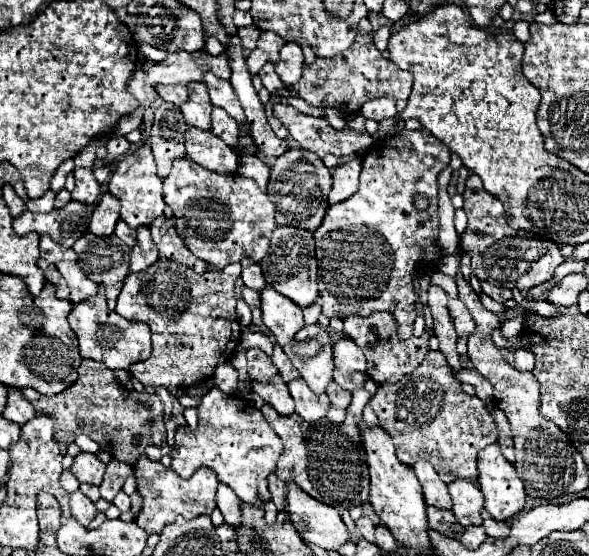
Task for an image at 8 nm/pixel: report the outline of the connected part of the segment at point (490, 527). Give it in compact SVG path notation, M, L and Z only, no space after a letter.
M487 510L481 512L481 518L483 518L483 528L487 532L487 536L493 536L493 538L503 538L511 532L511 526L507 522L497 522L489 516Z

